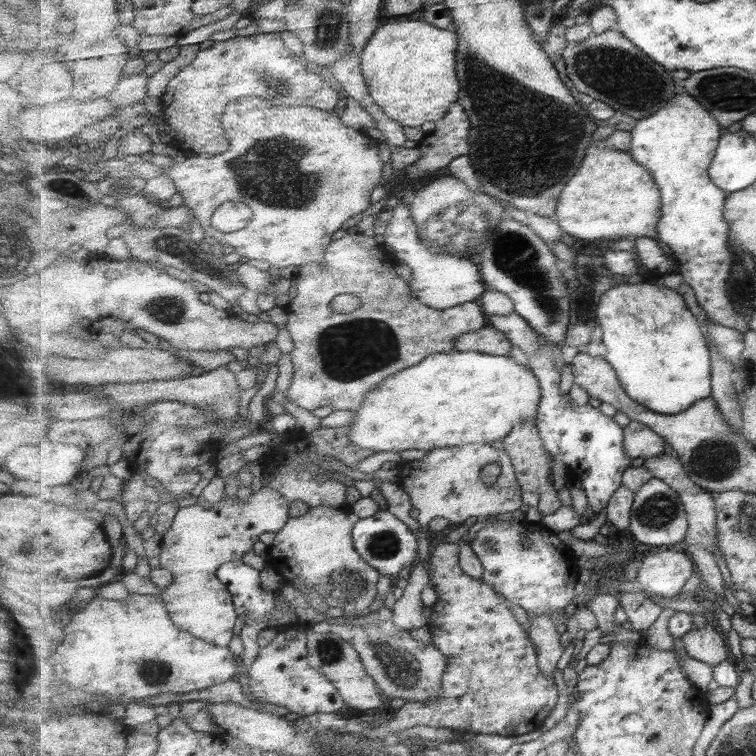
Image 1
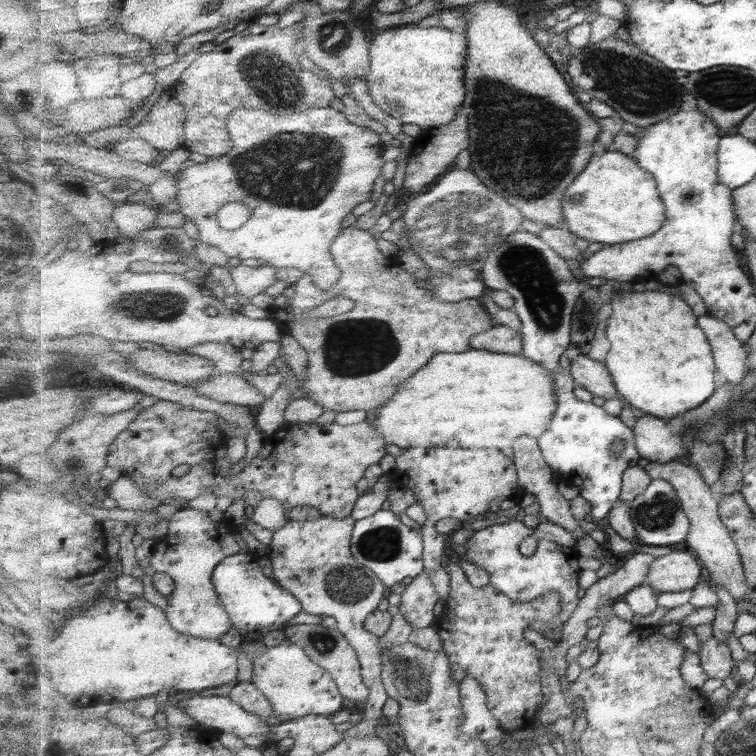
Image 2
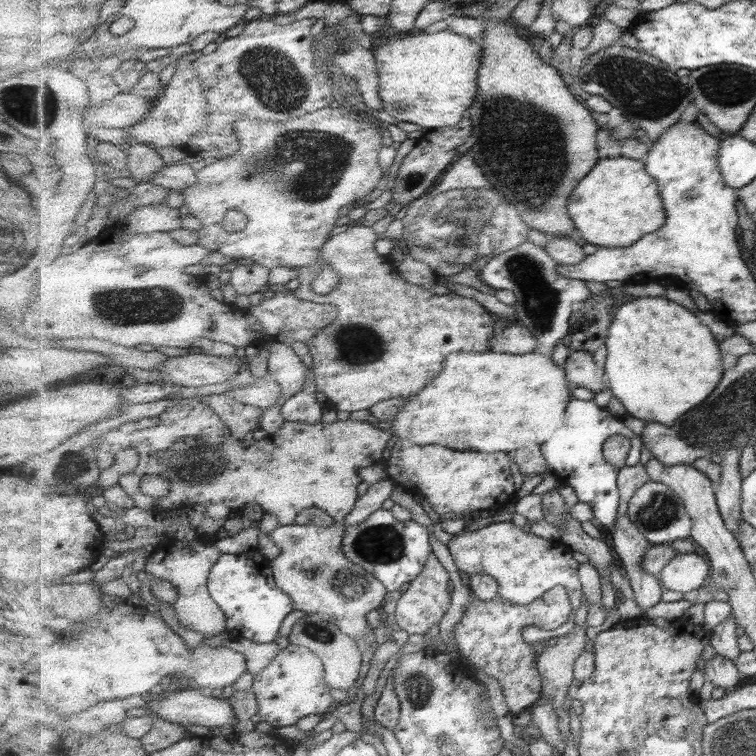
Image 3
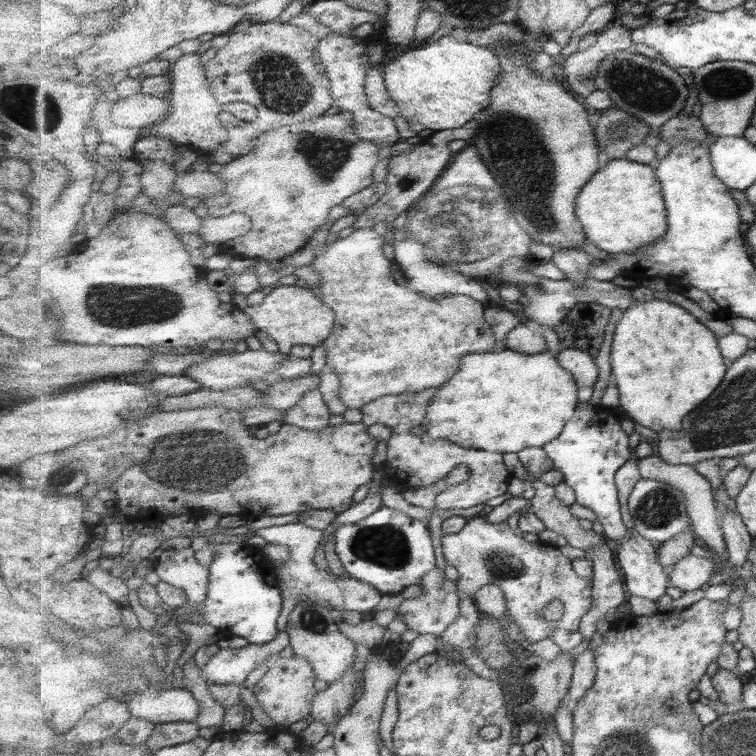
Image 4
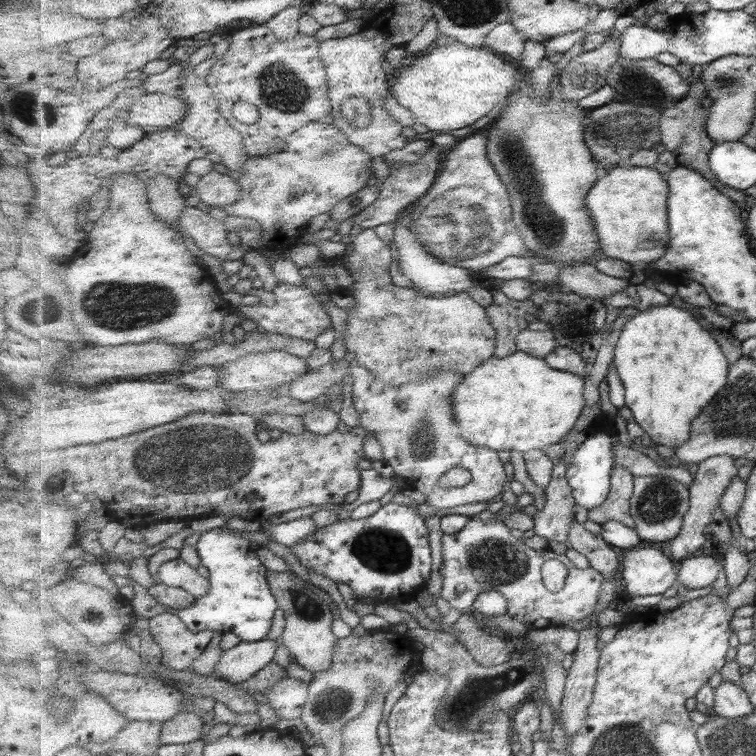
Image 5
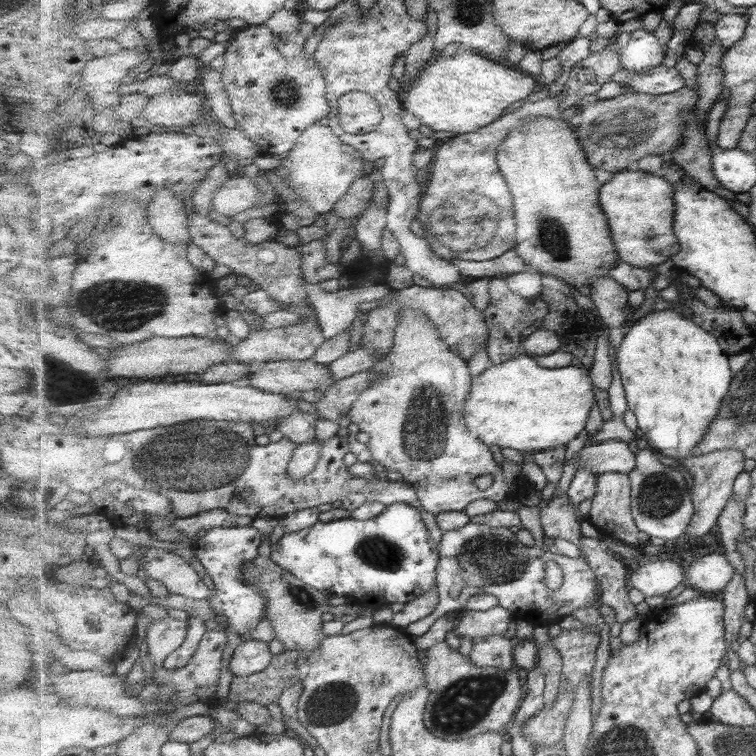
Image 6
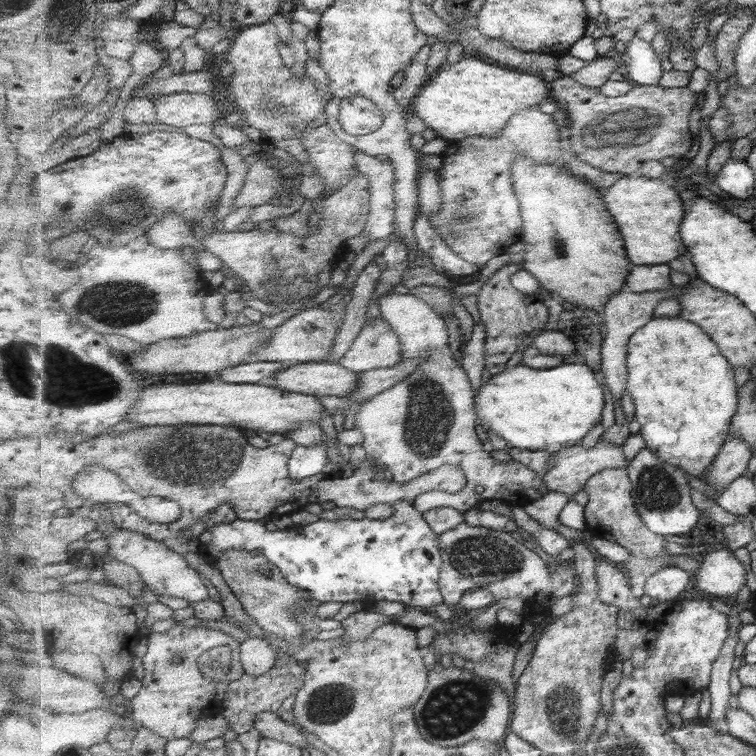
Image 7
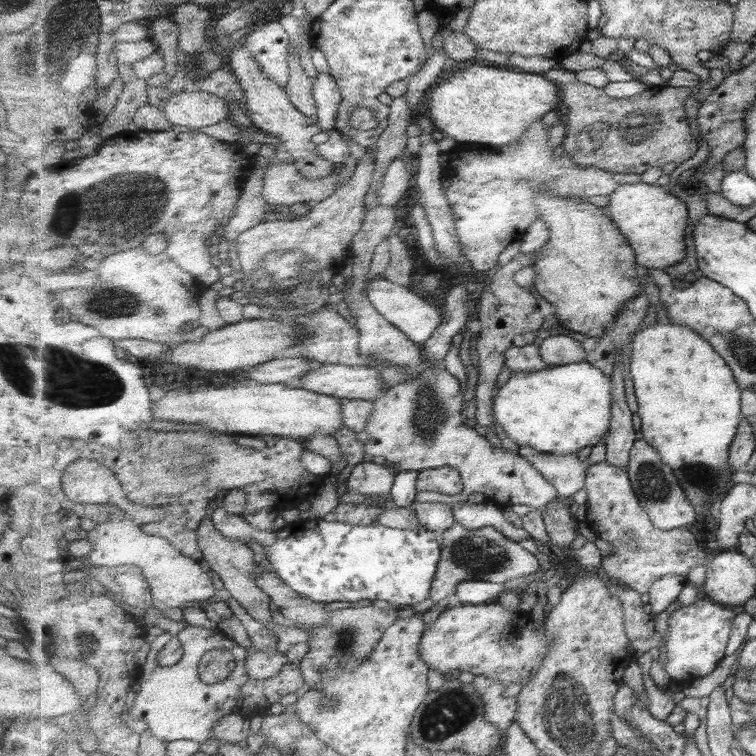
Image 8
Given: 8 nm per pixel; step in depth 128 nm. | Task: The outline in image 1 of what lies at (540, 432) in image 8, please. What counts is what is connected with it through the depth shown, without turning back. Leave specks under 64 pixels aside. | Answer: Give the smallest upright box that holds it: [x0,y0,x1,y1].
[349,351,543,452]

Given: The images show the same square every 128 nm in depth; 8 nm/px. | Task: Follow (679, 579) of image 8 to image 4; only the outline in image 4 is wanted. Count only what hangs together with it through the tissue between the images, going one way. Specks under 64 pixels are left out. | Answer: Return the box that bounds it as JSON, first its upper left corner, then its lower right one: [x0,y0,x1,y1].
[617,531,672,601]

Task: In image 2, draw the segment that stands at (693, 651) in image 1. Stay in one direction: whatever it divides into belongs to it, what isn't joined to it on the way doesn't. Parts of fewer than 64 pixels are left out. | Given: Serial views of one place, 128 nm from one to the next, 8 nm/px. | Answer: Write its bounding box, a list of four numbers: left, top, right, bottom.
[700,636,736,680]

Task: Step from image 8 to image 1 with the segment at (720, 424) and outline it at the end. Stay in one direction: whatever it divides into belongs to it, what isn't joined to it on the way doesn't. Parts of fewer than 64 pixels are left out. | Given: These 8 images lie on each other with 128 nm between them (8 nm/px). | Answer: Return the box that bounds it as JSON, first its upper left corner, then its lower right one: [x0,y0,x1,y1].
[593,281,712,414]

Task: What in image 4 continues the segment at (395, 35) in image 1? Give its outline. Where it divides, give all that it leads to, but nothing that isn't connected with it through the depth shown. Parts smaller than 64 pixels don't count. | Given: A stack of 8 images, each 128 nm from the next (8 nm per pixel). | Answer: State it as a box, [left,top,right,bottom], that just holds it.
[383,34,503,132]

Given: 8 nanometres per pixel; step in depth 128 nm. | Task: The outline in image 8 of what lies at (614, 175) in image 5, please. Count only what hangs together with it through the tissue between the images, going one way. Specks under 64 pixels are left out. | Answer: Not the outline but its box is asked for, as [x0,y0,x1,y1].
[606,182,689,269]

